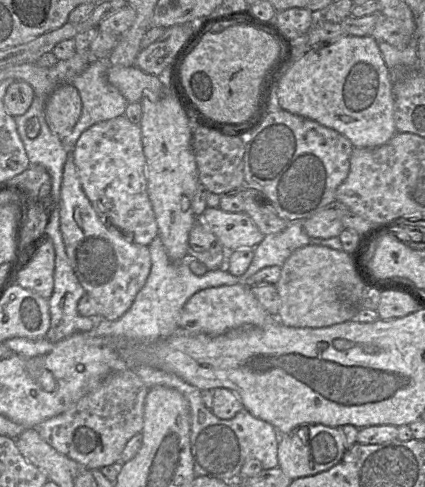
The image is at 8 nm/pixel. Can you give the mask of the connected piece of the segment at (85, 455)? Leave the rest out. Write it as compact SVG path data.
M134 369L115 372L69 410L43 421L35 429L59 453L89 469L115 464L120 462L127 442L142 431L148 390Z

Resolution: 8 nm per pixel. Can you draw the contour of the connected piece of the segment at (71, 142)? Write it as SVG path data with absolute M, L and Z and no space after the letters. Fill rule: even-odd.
M98 59L72 80L82 100L82 112L71 133L62 138L67 152L73 151L80 135L92 125L124 115L128 102L108 81L110 66L108 59Z

